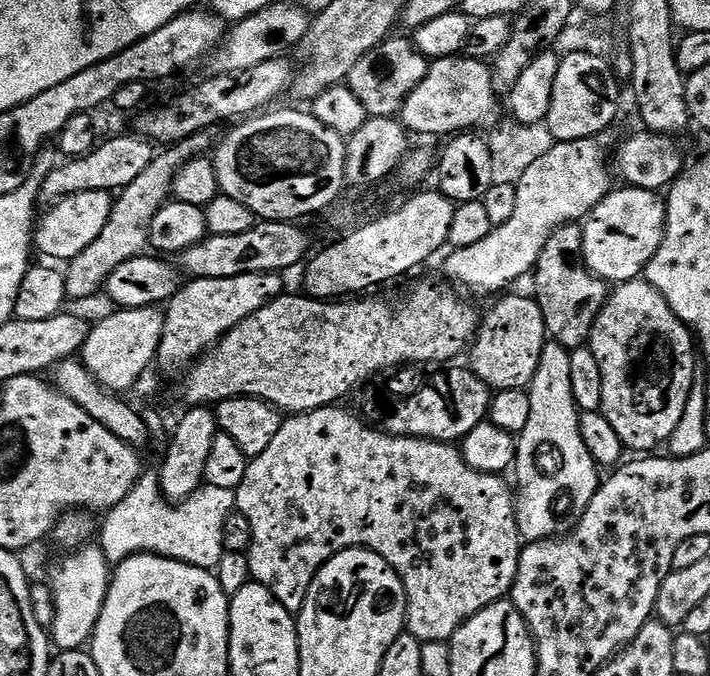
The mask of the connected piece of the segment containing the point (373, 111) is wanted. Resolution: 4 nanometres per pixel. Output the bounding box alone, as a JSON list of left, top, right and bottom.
[347,38,429,117]

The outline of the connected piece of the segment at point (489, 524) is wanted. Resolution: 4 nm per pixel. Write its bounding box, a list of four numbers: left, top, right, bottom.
[235,406,522,642]

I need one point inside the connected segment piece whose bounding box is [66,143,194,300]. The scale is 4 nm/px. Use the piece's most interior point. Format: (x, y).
(128, 231)

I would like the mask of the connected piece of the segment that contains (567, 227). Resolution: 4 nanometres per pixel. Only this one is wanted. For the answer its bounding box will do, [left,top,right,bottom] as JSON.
[534,222,610,350]

